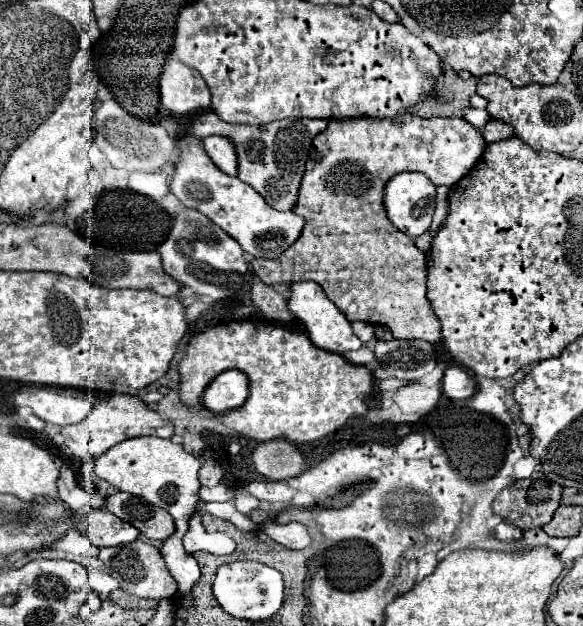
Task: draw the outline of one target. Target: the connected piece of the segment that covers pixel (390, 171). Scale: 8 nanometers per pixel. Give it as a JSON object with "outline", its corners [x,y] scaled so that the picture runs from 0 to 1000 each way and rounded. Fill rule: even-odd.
{"outline":[[[686,182],[666,192],[566,192],[563,204],[535,227],[504,329],[504,339],[525,351],[521,367],[515,380],[477,412],[432,415],[436,438],[460,457],[539,447],[600,514],[662,521],[679,543],[755,546],[755,514],[731,476],[731,406],[717,399],[703,377],[686,371],[666,351],[655,323],[659,297],[686,275],[727,275],[748,297],[779,297],[820,259],[830,236],[834,224],[827,211],[796,188],[720,188],[710,182]]]}

